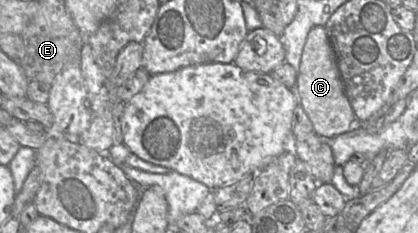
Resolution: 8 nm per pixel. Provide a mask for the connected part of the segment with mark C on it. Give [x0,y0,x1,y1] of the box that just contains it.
[297,26,359,137]

